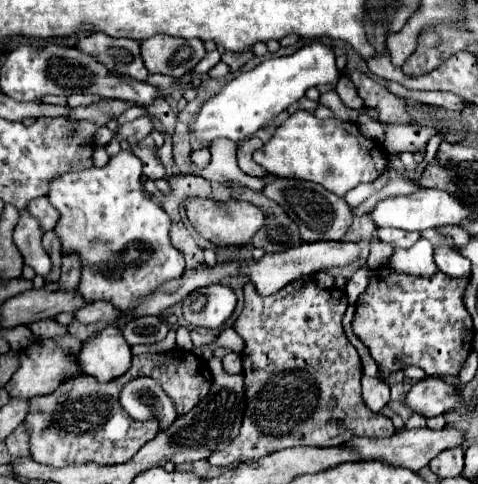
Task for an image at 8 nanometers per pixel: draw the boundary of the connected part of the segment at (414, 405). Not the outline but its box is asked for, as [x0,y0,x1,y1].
[404,377,460,417]

